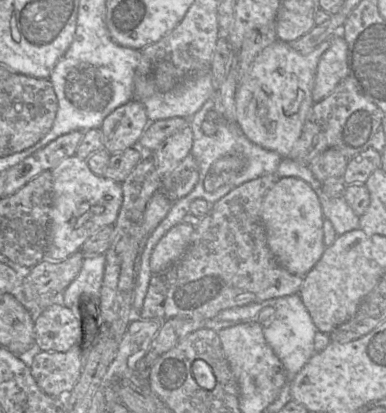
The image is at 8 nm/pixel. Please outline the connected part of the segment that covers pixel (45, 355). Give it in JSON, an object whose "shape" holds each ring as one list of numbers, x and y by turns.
{"shape":[[80,332,80,339,68,351,60,352,38,352,29,367,32,377,38,387,47,395,52,397,64,397,74,388,79,380,83,366,83,343,85,334]]}

